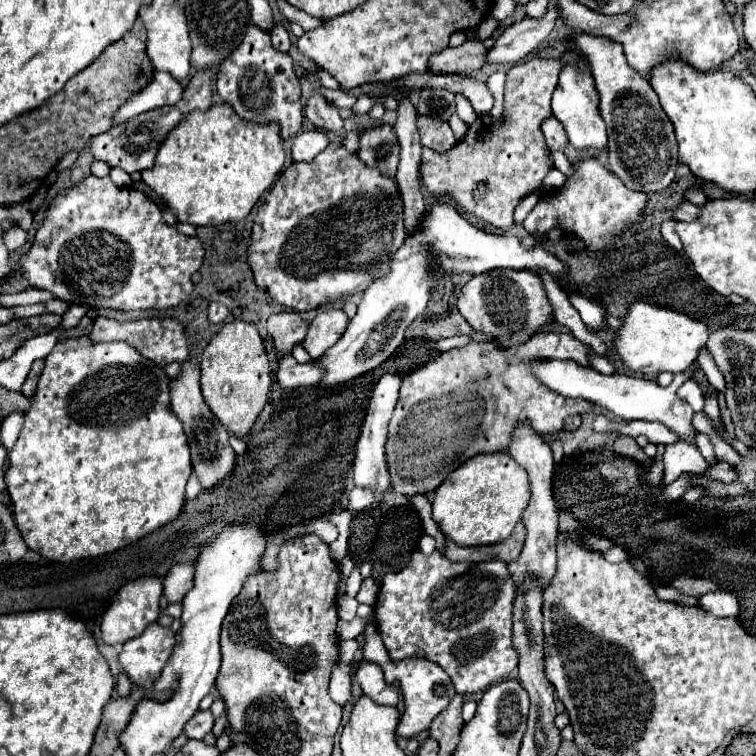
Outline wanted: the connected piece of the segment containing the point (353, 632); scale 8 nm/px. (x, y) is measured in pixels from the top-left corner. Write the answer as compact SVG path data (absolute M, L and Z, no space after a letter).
M373 613L367 617L367 619L361 619L361 617L355 617L353 621L341 621L339 619L339 637L341 639L355 639L361 631L365 631L367 625L375 623L375 617Z

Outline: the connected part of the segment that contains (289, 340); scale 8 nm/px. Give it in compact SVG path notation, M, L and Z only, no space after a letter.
M281 311L271 315L267 321L267 333L271 335L273 345L277 349L277 359L291 355L293 347L297 343L303 343L307 329L309 329L309 321L301 319L299 313Z

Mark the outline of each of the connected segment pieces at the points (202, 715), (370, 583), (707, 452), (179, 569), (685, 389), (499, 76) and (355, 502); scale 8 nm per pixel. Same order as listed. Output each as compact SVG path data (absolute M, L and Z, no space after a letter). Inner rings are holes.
M197 711L195 717L191 717L191 721L187 721L185 725L185 735L189 739L203 739L211 729L213 729L213 723L215 723L215 717L211 711Z
M372 577L365 578L361 584L361 588L356 595L359 603L367 603L367 605L375 605L377 601L377 593L379 593L379 587L375 583ZM361 593L367 593L367 595L361 595Z
M697 435L695 437L695 445L697 445L697 449L703 453L703 457L705 457L705 461L709 463L709 465L715 465L717 463L717 459L715 459L715 451L713 451L713 443L711 443L711 439L709 439L709 435Z
M173 565L171 573L163 579L163 595L169 603L179 603L187 591L193 589L195 567L193 565Z
M687 379L679 389L677 389L677 393L679 393L679 397L683 399L683 401L687 401L691 407L693 407L693 411L703 411L703 401L705 401L705 393L703 393L703 389L701 389L701 385L697 383L697 379Z
M495 71L489 79L487 79L487 85L495 97L495 101L503 103L503 89L505 89L505 73L503 71Z
M355 487L355 489L351 491L347 511L361 511L361 509L369 507L371 503L375 503L375 493L371 493L371 489L361 489L361 487Z

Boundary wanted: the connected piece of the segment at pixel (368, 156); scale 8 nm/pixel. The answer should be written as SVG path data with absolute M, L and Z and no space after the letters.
M375 125L359 131L357 155L365 165L377 167L383 175L395 177L399 165L399 143L391 125Z

